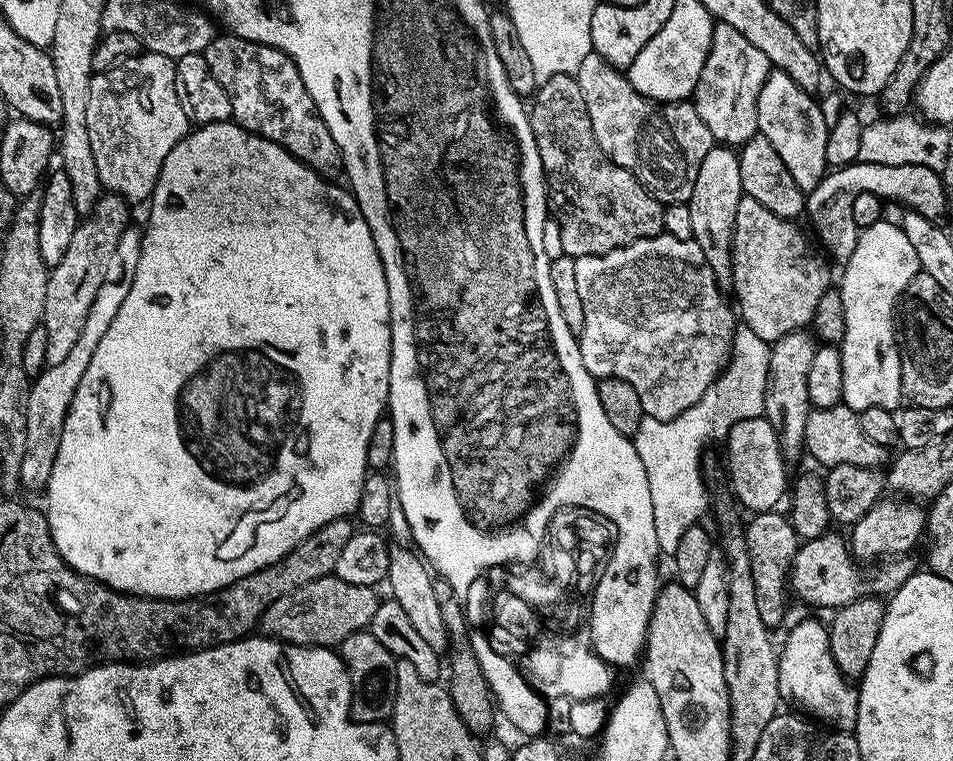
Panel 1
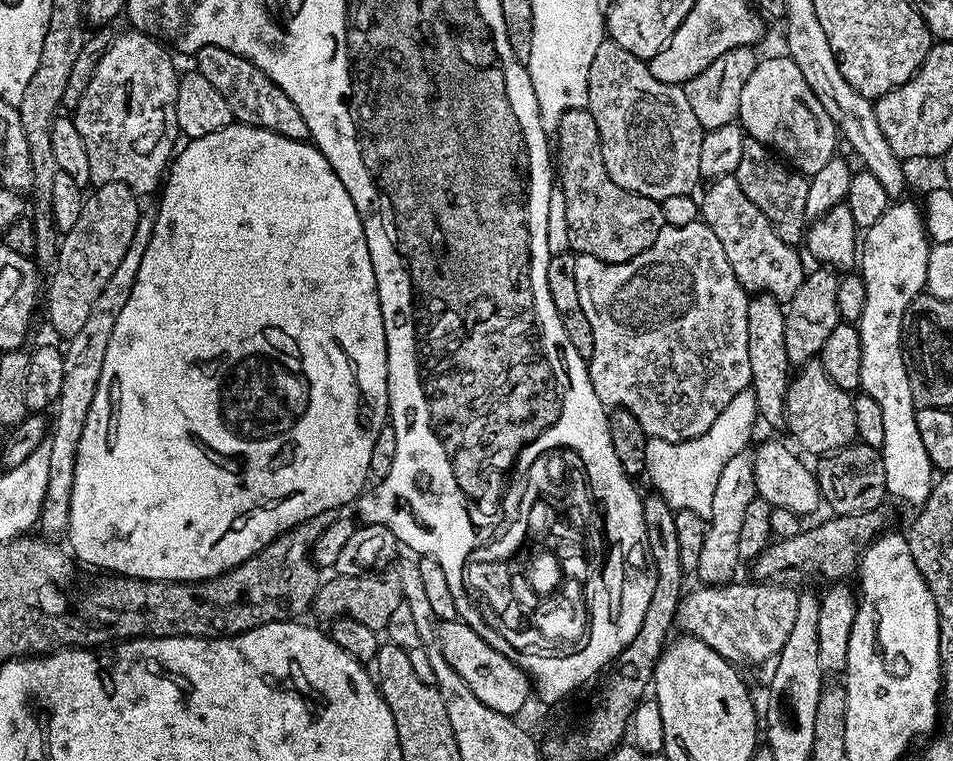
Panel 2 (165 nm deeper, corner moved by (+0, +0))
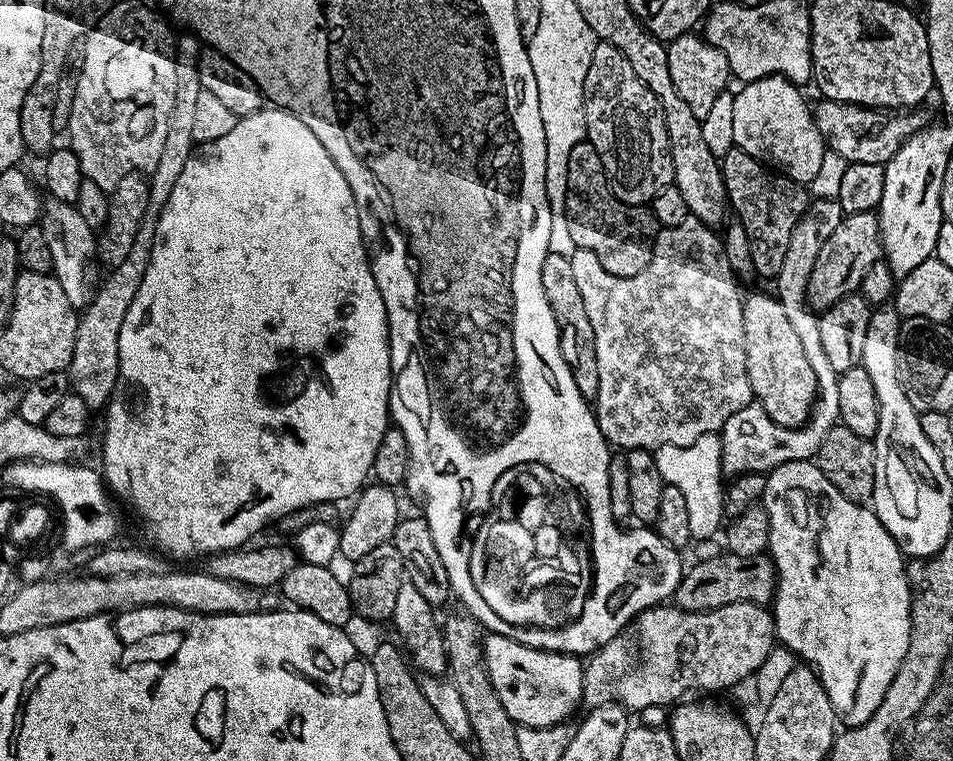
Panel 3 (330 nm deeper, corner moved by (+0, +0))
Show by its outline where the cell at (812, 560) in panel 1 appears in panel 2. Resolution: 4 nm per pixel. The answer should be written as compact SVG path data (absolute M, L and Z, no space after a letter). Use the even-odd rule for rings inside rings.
M736 583L700 586L697 592L689 591L676 611L675 627L681 633L697 636L731 664L759 666L764 659L778 656L787 642L798 611L798 592L795 587L777 584Z

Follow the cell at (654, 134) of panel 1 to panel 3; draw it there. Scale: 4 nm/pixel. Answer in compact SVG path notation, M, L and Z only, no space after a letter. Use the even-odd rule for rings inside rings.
M603 42L597 43L590 58L590 70L586 70L584 130L587 143L592 144L594 150L598 150L598 158L602 158L602 166L612 193L622 202L647 205L662 189L672 184L674 166L658 98L634 74L634 66L630 66L628 59L614 46Z

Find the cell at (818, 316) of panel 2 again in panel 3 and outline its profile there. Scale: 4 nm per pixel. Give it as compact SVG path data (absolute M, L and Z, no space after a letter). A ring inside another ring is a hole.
M876 212L850 214L838 222L834 234L826 238L818 259L814 261L814 270L810 270L810 282L806 303L809 309L823 310L838 302L843 296L855 293L860 287L866 270L874 266L874 262L881 259L880 246L880 217Z

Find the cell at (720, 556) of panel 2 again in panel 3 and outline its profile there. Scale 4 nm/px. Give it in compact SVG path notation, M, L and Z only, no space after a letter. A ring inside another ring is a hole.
M813 199L808 205L808 209L802 214L802 218L798 218L798 222L794 226L794 234L790 234L790 250L786 250L786 259L782 262L782 270L774 277L775 295L786 310L786 318L790 318L791 325L794 326L798 338L802 338L802 350L806 350L806 358L810 361L810 366L814 366L814 374L816 375L816 404L812 407L812 415L809 416L803 428L787 428L786 426L778 426L766 414L766 410L762 410L759 406L749 406L738 410L738 414L734 414L724 423L722 429L722 458L720 459L721 469L725 473L729 472L729 477L735 478L745 476L747 472L763 472L765 474L777 468L779 464L786 462L798 462L799 460L812 460L816 453L820 451L822 446L822 438L826 438L826 434L830 434L832 427L839 421L838 414L838 373L834 370L834 366L830 366L830 361L826 359L826 350L822 350L822 337L818 335L820 322L815 311L809 309L805 303L808 294L808 283L810 282L810 270L814 270L814 261L818 259L818 253L822 250L822 245L826 243L826 238L830 238L830 234L834 234L838 222L842 222L844 211L842 206L836 199Z

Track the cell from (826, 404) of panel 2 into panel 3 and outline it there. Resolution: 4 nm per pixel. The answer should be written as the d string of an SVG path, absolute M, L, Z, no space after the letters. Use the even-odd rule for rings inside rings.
M756 292L753 296L743 297L742 330L746 342L746 374L750 378L750 386L755 403L766 410L768 417L778 426L787 428L803 428L812 407L816 404L816 375L814 366L806 358L806 350L802 350L802 338L798 338L790 318L786 318L786 310L775 295L767 296L764 292Z

